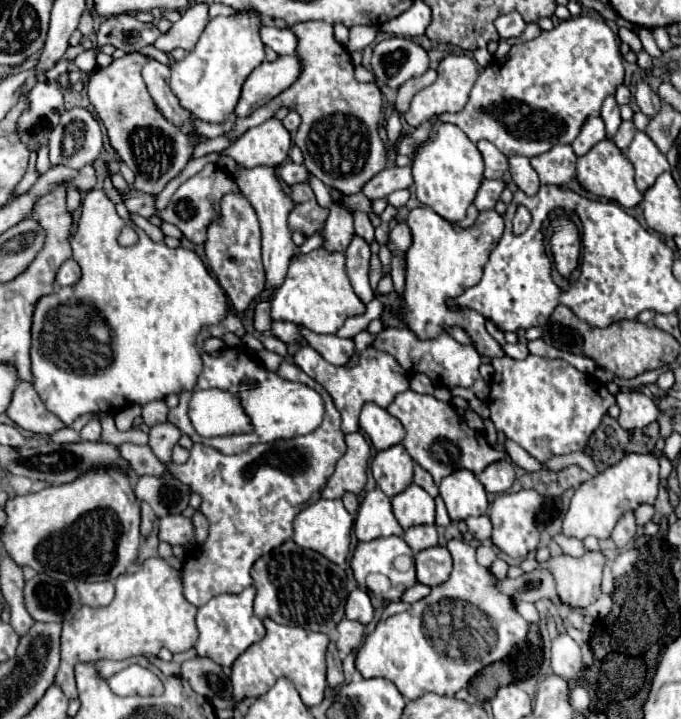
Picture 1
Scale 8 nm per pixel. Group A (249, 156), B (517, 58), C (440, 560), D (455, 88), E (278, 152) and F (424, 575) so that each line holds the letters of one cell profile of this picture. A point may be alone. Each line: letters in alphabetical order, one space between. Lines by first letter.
A E
B
C F
D

